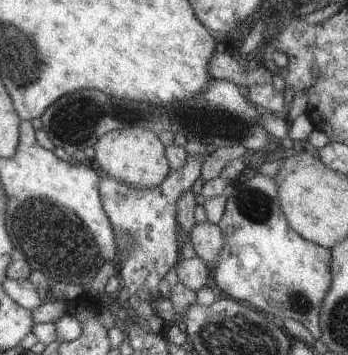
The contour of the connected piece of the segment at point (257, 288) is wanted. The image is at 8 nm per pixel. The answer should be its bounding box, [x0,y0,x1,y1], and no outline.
[211,172,331,339]

